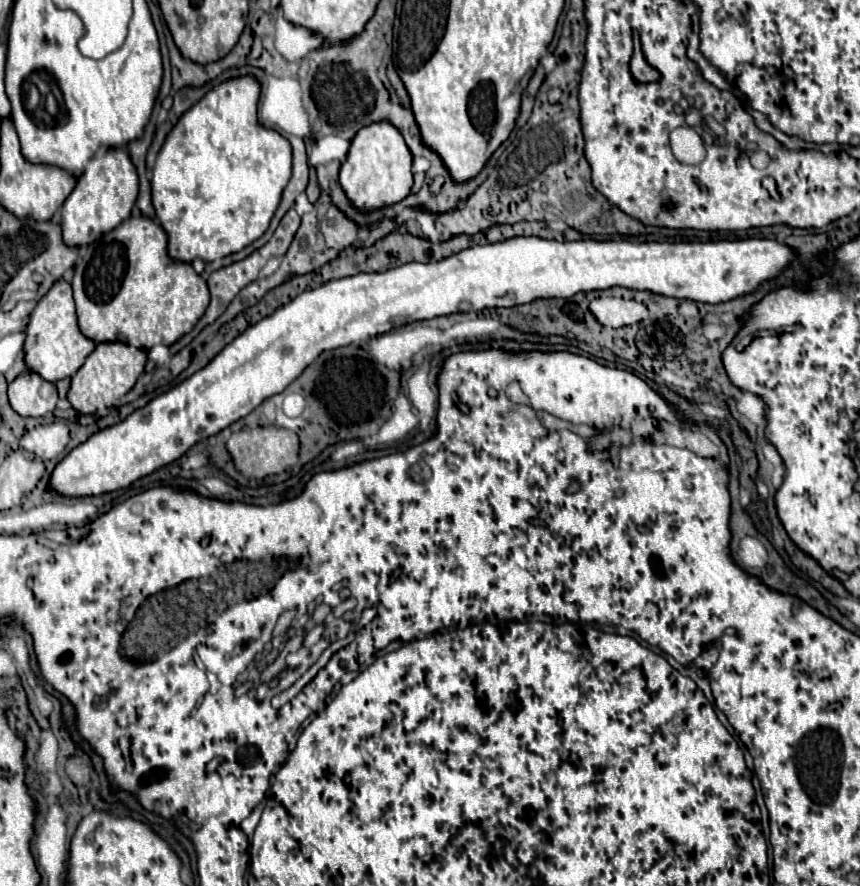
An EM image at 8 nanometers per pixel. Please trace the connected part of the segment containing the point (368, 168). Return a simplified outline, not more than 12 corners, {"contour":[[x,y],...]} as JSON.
{"contour":[[392,124],[350,142],[340,186],[358,212],[410,194],[412,154]]}

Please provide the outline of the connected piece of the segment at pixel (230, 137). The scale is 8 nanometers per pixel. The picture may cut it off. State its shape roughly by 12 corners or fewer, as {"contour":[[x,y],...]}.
{"contour":[[260,84],[210,90],[168,134],[152,204],[176,262],[258,240],[292,174]]}

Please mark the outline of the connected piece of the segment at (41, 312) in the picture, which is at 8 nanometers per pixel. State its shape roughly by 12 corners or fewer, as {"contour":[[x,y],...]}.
{"contour":[[58,280],[30,314],[26,370],[70,378],[94,350]]}

